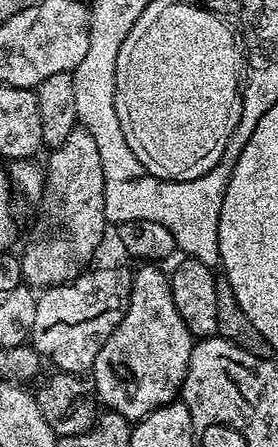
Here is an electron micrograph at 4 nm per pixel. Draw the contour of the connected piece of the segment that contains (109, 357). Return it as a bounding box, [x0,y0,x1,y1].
[93,262,193,422]

